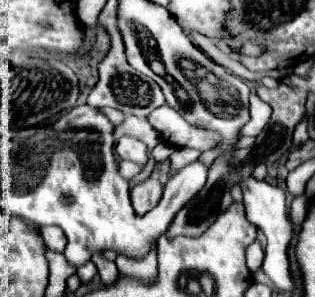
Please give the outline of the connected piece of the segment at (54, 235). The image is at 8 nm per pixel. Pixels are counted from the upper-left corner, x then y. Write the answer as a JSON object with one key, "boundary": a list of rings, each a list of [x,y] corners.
{"boundary":[[[44,226],[44,228],[40,228],[40,234],[42,234],[42,238],[44,238],[44,242],[48,244],[50,250],[64,252],[66,236],[64,236],[64,232],[58,226]]]}

